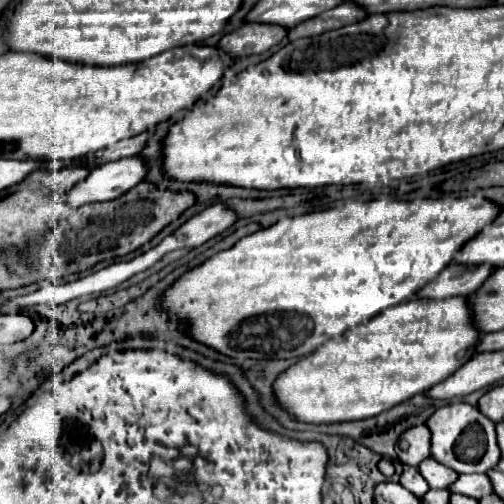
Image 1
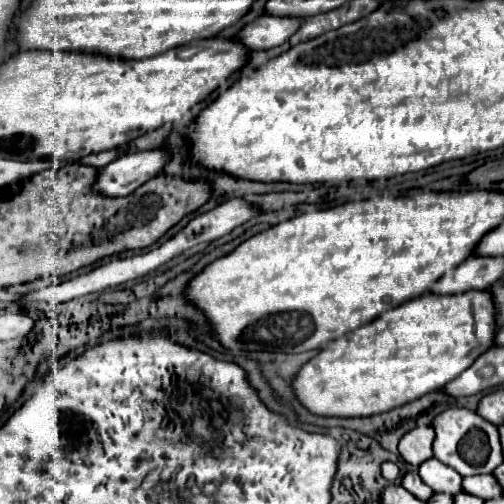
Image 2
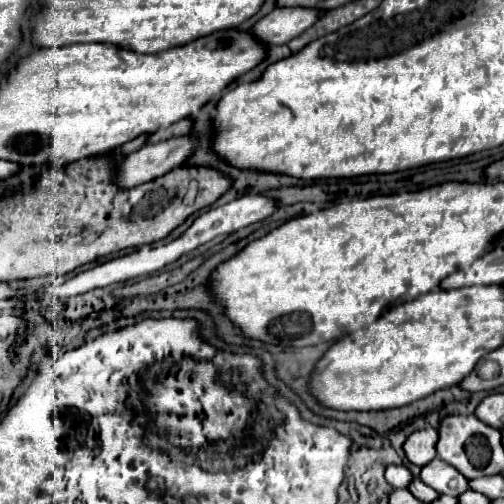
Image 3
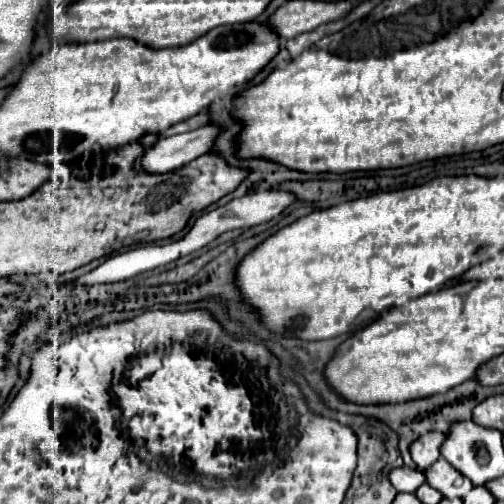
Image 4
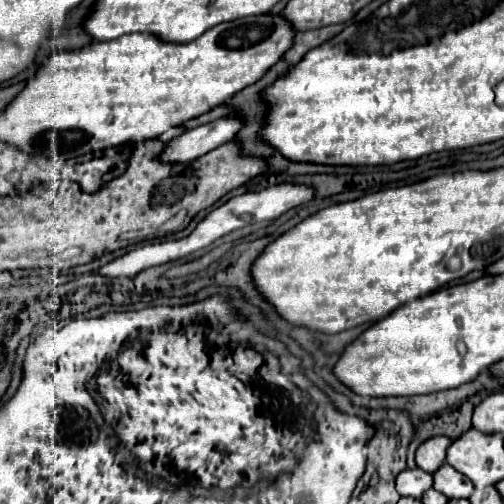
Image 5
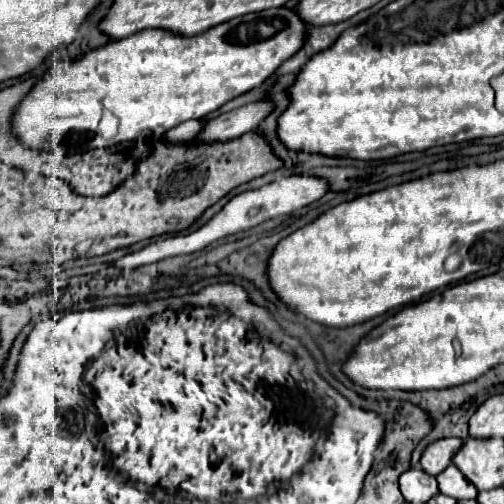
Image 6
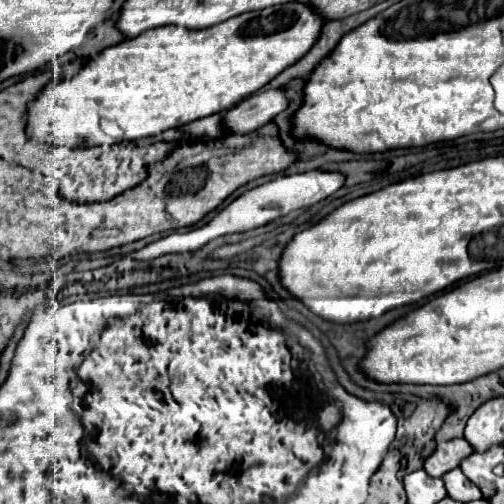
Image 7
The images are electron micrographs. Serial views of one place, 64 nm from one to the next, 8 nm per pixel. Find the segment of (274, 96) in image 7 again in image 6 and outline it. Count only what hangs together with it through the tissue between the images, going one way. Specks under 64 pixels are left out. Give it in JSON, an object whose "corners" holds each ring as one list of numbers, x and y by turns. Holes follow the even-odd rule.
{"corners":[[256,100,250,102,238,110,230,110,226,114,220,114,218,118,210,120,200,132,198,140,202,142,226,142,232,138,238,138,246,132,252,132,258,128,258,124,274,112,272,100]]}

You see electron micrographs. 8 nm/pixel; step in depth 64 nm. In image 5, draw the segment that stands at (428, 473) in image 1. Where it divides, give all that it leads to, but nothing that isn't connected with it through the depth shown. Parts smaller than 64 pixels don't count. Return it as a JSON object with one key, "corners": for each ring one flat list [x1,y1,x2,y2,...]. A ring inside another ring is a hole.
{"corners":[[442,464,440,472,436,472,432,478,434,478,434,490,442,492,448,498,468,498,474,490,472,482,458,470,454,470,450,464]]}

